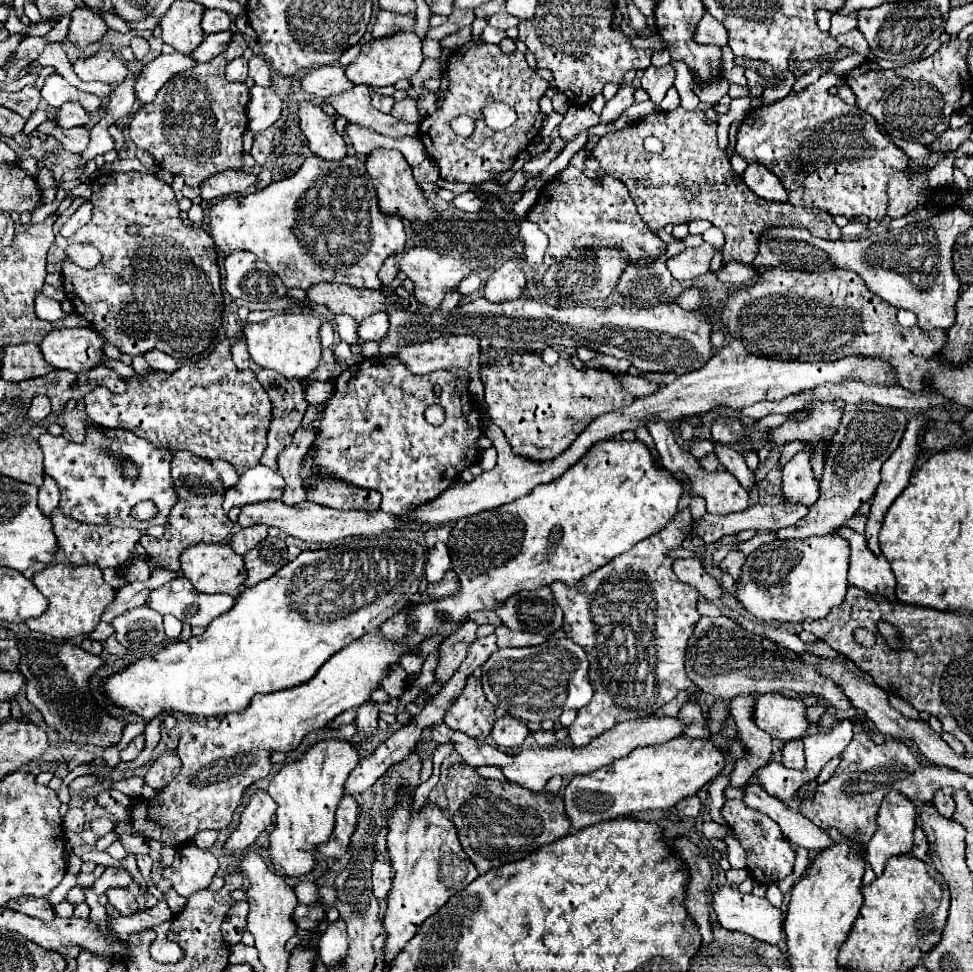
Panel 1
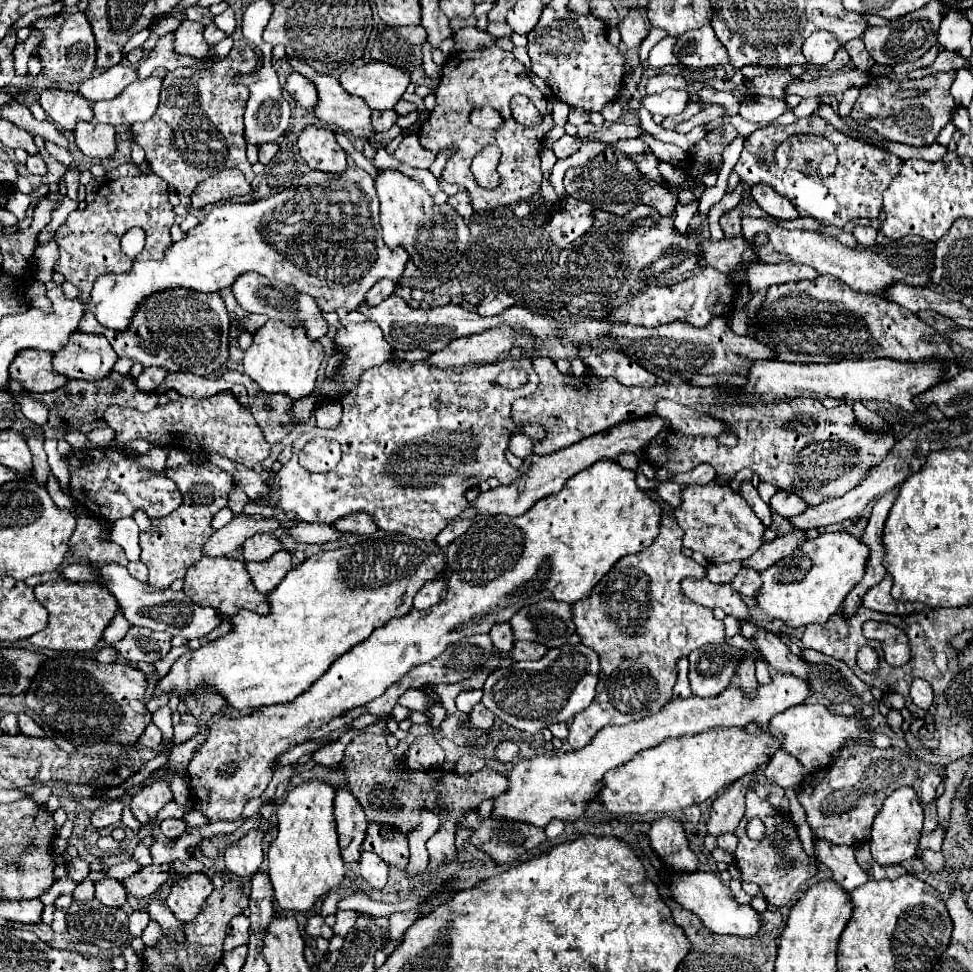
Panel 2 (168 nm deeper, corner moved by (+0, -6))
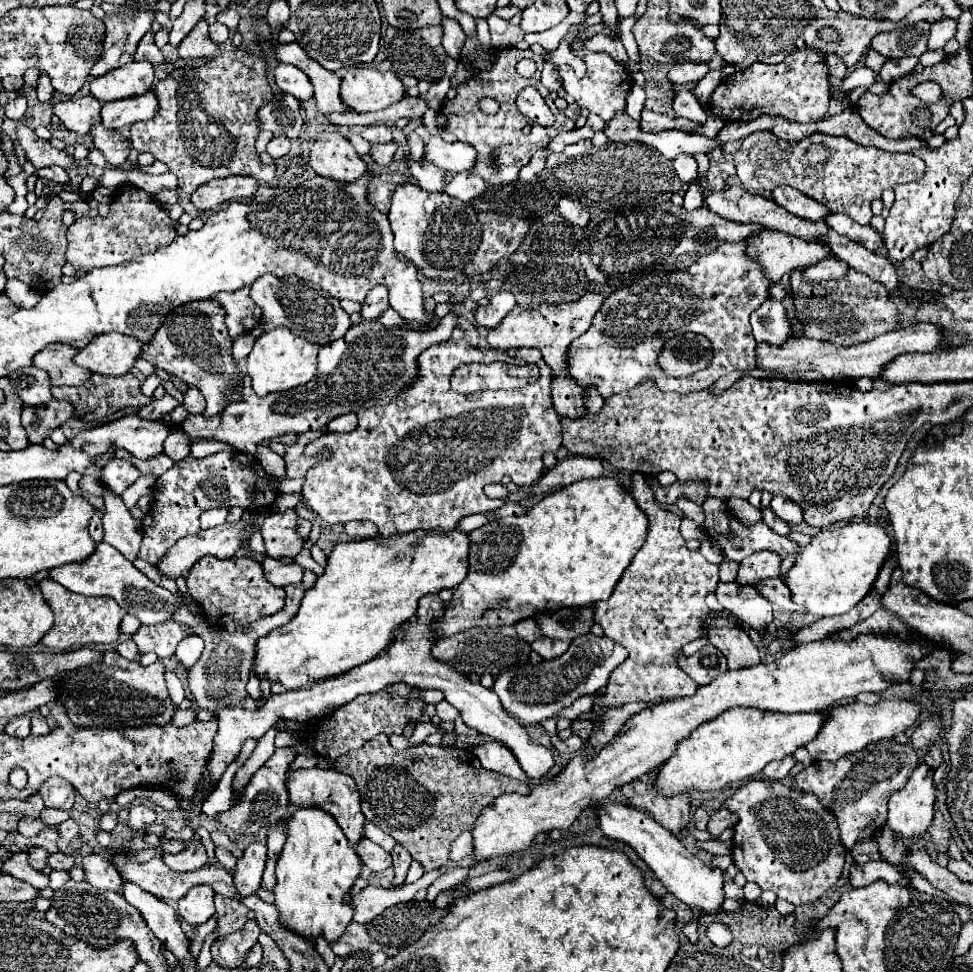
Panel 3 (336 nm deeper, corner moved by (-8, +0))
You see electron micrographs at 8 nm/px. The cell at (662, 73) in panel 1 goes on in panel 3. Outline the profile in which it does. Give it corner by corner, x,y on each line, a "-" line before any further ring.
681,63
669,69
667,81
673,85
693,85
707,75
707,63

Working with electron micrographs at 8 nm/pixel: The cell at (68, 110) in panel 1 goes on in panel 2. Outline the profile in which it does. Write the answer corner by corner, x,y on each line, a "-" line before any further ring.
79,121
79,125
75,127
75,143
91,159
97,159
97,161
113,159
117,151
115,127
93,123
93,121
89,123

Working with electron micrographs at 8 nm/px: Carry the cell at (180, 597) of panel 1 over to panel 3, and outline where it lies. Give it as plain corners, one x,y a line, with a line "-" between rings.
99,543
97,549
91,553
91,557
87,557
87,561
83,561
83,563
67,563
63,567
51,569
49,577
55,579
57,583
61,583
65,589
75,591
79,595
113,597
123,609
127,609
127,613
135,615
143,625
157,625
157,623
171,621
175,611
179,609
179,605
187,607
195,619
203,617
203,611
199,611
197,603
187,603
187,597
181,591
171,593
171,591
155,585
151,579
147,579
143,573
139,573
139,569
129,559
125,559
125,555
121,551
117,551
115,547
111,547
107,543

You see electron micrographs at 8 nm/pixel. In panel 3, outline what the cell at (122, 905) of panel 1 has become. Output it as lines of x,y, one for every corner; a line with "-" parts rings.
87,855
87,857
81,861
81,865
83,865
83,869
85,869
87,881
89,881
93,887
121,893
125,879
119,875
119,871
115,869
115,865
111,865
109,861
105,861
101,855

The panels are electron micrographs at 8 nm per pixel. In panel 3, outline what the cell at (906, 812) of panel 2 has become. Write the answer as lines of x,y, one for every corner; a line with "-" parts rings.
919,763
907,785
889,799
887,827
901,839
921,839
933,821
933,771

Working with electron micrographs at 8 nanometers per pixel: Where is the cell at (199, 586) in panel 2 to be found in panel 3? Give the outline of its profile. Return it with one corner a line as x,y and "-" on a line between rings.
213,555
199,559
199,563
195,563
187,575
187,589
195,603
201,605
205,619
213,625
225,623
227,619
247,625
261,615
281,611
285,605
285,591
281,587
273,587
265,579
261,565
247,555
235,555
227,561
215,559

